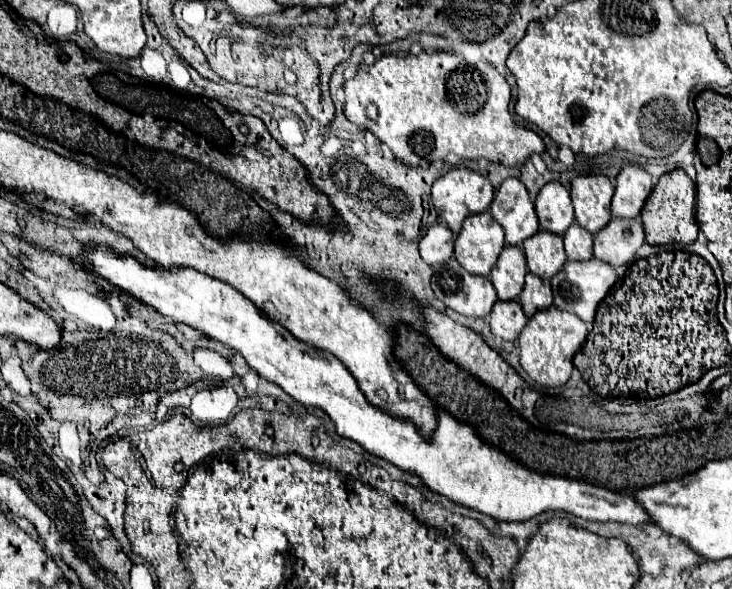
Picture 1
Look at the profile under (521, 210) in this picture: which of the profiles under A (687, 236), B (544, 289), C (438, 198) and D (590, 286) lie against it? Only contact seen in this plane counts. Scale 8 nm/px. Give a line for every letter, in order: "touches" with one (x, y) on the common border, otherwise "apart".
A: apart
B: apart
C: touches (492, 200)
D: apart

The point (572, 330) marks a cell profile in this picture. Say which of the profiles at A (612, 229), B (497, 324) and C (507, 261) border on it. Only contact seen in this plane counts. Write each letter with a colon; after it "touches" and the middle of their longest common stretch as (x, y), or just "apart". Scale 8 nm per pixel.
A: apart
B: touches (521, 330)
C: apart

